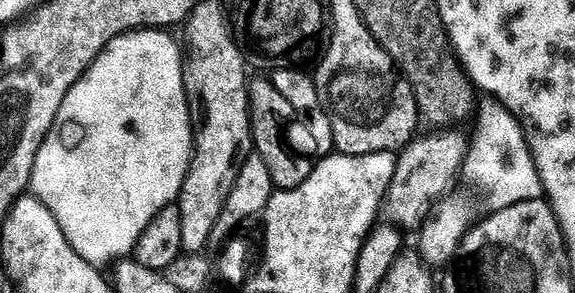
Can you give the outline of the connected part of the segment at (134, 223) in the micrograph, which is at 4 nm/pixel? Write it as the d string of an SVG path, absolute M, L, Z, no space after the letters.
M142 29L112 39L101 52L101 56L86 69L84 75L77 80L77 84L65 94L53 127L47 133L47 137L35 157L31 184L32 194L40 199L43 205L47 205L51 209L55 221L59 221L69 244L91 264L110 263L113 265L132 256L133 247L139 241L143 229L147 229L147 225L157 216L159 209L176 204L177 196L183 189L183 181L189 172L189 163L193 160L193 126L189 120L189 106L181 72L183 51L178 40L176 43L169 35L172 34L165 29Z

